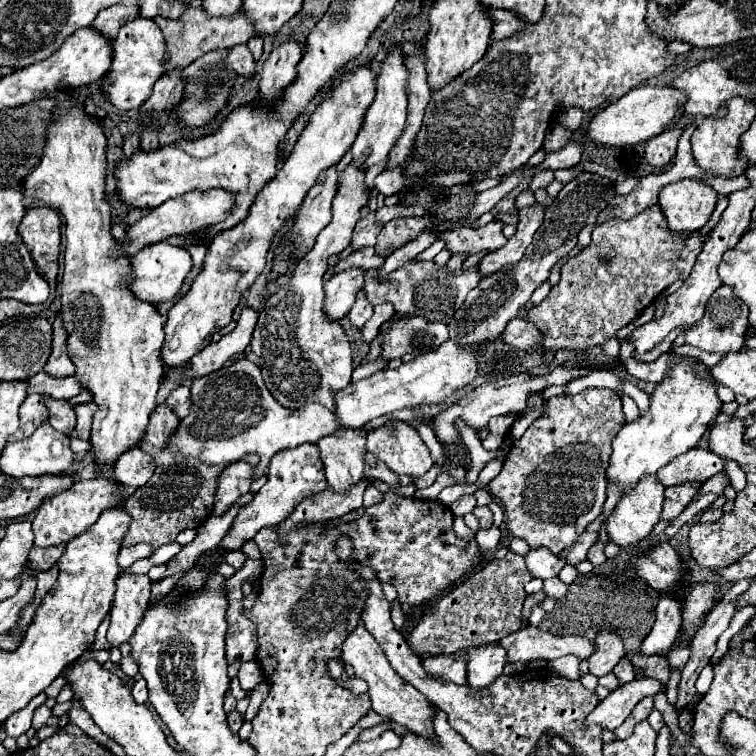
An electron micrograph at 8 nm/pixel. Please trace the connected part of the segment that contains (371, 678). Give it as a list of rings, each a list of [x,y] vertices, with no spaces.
[[[359,624],[345,640],[341,660],[351,664],[355,670],[355,676],[363,678],[369,684],[369,698],[373,702],[373,710],[379,716],[385,716],[415,734],[421,734],[421,736],[433,734],[433,712],[435,712],[433,704],[419,690],[415,690],[411,684],[407,684],[407,682],[403,682],[403,678],[399,678],[399,674],[389,666],[383,650],[375,642],[375,638],[365,630],[363,624]]]

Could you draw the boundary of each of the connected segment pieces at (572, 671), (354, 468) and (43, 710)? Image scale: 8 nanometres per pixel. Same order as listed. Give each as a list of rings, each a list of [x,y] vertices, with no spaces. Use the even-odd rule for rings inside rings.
[[[567,655],[549,662],[548,668],[558,676],[563,676],[570,680],[579,680],[579,664],[580,661],[576,656]]]
[[[339,428],[335,434],[323,437],[323,440],[317,442],[317,448],[321,452],[321,462],[325,466],[325,476],[329,488],[337,492],[347,492],[353,484],[357,484],[363,476],[363,456],[365,456],[365,438],[367,432],[373,428]]]
[[[42,704],[34,712],[32,727],[35,730],[39,730],[40,728],[46,725],[46,721],[50,717],[51,717],[51,709],[48,708],[45,704]]]

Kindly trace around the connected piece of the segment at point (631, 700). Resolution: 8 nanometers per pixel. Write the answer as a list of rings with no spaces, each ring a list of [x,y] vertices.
[[[637,678],[629,684],[619,686],[613,690],[605,700],[599,702],[595,712],[587,716],[587,724],[599,724],[601,728],[615,730],[625,722],[625,718],[631,714],[635,704],[643,700],[645,696],[655,696],[657,692],[663,692],[667,686],[653,678]]]

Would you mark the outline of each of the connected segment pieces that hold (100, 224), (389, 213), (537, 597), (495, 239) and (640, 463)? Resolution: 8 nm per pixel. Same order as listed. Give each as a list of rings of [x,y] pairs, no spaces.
[[[67,92],[55,98],[59,108],[53,112],[45,152],[39,166],[23,180],[25,196],[43,200],[65,216],[65,272],[61,280],[61,320],[67,330],[67,352],[75,364],[75,378],[85,390],[93,394],[99,410],[93,416],[91,452],[101,478],[117,480],[113,476],[115,460],[135,448],[147,430],[147,420],[157,406],[157,390],[163,380],[163,362],[159,350],[163,346],[163,320],[153,304],[137,300],[127,288],[127,274],[131,272],[127,254],[111,236],[111,208],[105,200],[105,148],[107,138],[103,126],[77,106]]]
[[[383,206],[377,210],[377,222],[379,224],[387,224],[393,218],[401,218],[401,216],[409,216],[409,210],[403,210],[403,206]]]
[[[541,589],[539,592],[533,595],[530,595],[530,597],[527,597],[525,599],[523,610],[522,610],[522,614],[523,614],[524,622],[525,622],[523,623],[523,627],[527,627],[529,625],[527,622],[529,622],[529,616],[531,613],[532,606],[534,604],[541,602],[544,598],[545,598],[545,593],[543,589]]]
[[[493,220],[481,228],[471,228],[463,226],[457,230],[443,232],[443,240],[447,242],[447,248],[457,254],[457,252],[467,252],[467,254],[477,254],[481,250],[499,250],[501,246],[507,244],[507,238],[503,236],[503,224]]]
[[[679,360],[655,386],[649,398],[649,410],[635,422],[625,424],[613,440],[611,464],[607,468],[609,484],[621,486],[625,492],[635,488],[641,476],[655,474],[675,456],[695,448],[705,430],[709,428],[711,420],[719,412],[721,400],[717,396],[717,384],[713,382],[713,378],[699,376],[693,362]]]

